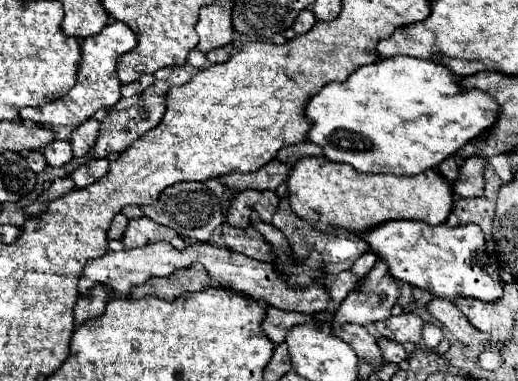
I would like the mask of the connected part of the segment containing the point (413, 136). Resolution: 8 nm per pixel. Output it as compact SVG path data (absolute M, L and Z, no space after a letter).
M397 55L397 57L391 57L391 59L379 59L377 63L373 65L363 65L361 69L357 69L355 73L351 73L345 81L341 83L327 83L307 105L307 117L311 121L311 131L309 131L309 141L315 143L315 145L321 145L323 147L323 155L329 159L329 161L335 161L335 163L347 163L351 165L355 171L359 173L393 173L393 175L419 175L419 173L425 173L429 169L435 169L441 161L445 161L447 157L455 155L463 145L467 145L471 139L475 139L477 135L489 131L495 121L499 119L499 103L495 101L495 97L491 97L489 93L485 91L479 91L479 89L463 89L459 87L459 81L457 77L439 61L431 61L431 59L417 59L417 57L407 57L407 55Z

